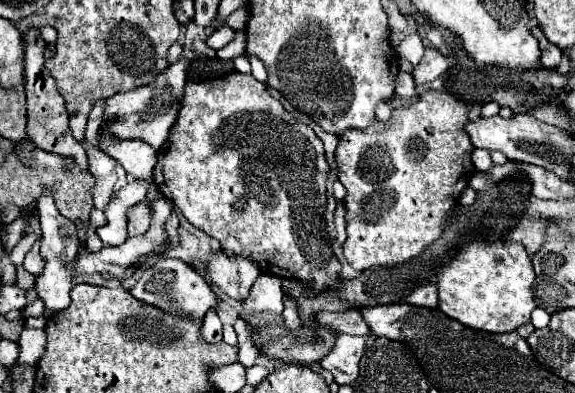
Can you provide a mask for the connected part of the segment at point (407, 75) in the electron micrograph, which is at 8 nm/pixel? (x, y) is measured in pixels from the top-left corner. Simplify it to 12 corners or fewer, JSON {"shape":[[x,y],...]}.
{"shape":[[400,70],[396,78],[396,94],[410,98],[416,84],[410,70]]}

